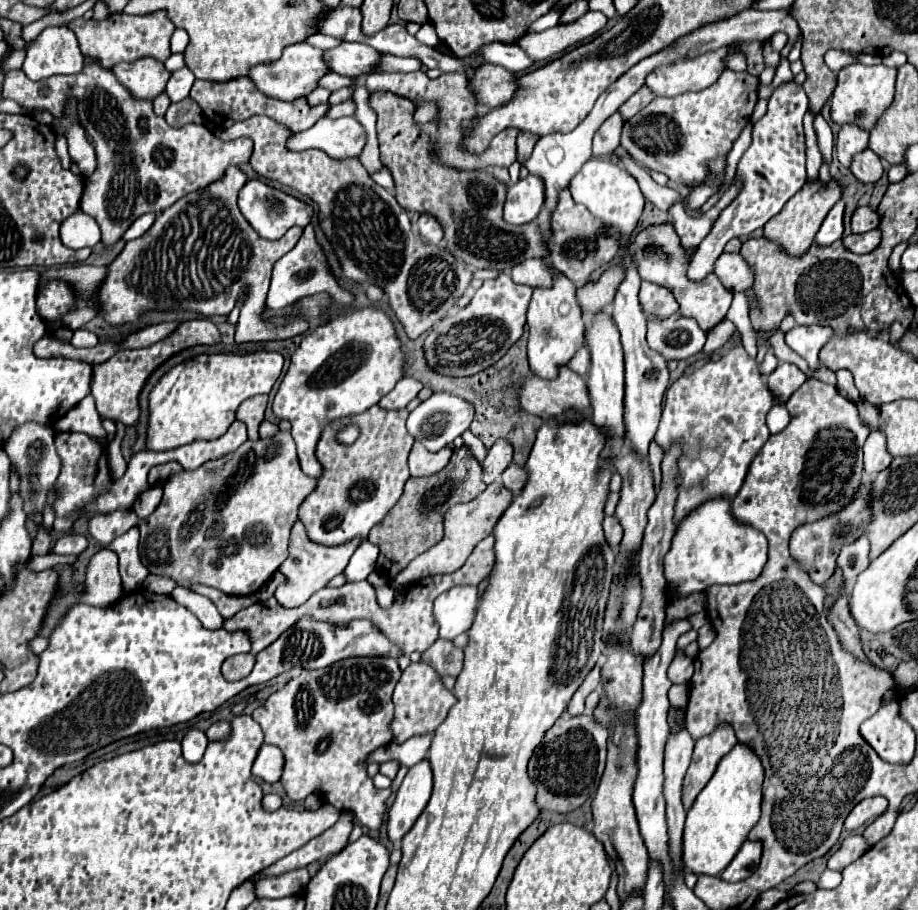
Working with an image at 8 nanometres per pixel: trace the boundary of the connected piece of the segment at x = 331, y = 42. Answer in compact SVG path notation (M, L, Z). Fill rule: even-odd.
M311 34L311 38L307 38L305 42L311 44L311 46L317 46L317 48L321 48L321 50L327 50L327 48L337 46L341 40L331 38L331 36L325 36L325 34Z

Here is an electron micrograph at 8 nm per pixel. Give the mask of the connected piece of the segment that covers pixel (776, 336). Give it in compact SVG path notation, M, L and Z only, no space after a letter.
M780 328L773 332L770 345L774 354L780 361L791 362L793 364L797 362L797 366L801 366L801 370L803 370L807 376L811 376L811 374L809 374L809 368L807 368L807 362L787 346L784 340L784 333Z

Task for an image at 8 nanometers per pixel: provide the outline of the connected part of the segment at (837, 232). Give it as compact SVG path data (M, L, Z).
M841 200L829 210L829 214L825 216L825 220L815 236L817 246L829 246L843 236L843 210L845 210L845 204Z

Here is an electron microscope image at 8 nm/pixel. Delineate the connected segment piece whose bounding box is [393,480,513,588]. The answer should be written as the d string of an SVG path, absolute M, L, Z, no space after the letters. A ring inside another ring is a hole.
M495 480L493 484L487 486L487 490L483 490L483 494L479 494L475 500L471 500L469 504L457 504L453 506L447 514L445 514L445 536L441 538L441 542L437 542L433 548L429 548L425 554L417 556L417 560L413 560L395 580L393 586L395 588L403 588L411 582L417 582L421 578L427 576L435 576L435 574L447 574L447 572L455 572L457 568L461 568L465 564L465 560L469 558L469 554L473 552L473 548L491 534L495 522L501 518L501 514L505 512L505 508L511 504L513 496L511 492L501 484L501 480Z

